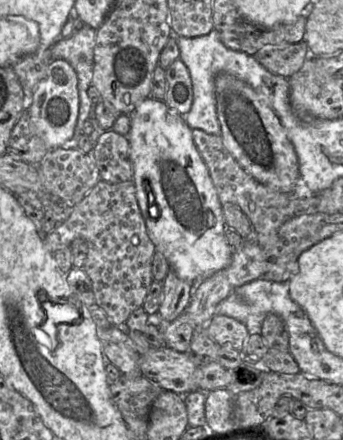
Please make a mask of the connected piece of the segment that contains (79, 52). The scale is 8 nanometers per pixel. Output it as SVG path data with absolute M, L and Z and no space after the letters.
M85 24L70 37L59 38L51 47L52 59L66 60L73 67L78 78L79 114L70 140L72 148L77 148L78 139L83 132L83 124L89 119L92 108L88 88L92 85L96 33L97 30Z

